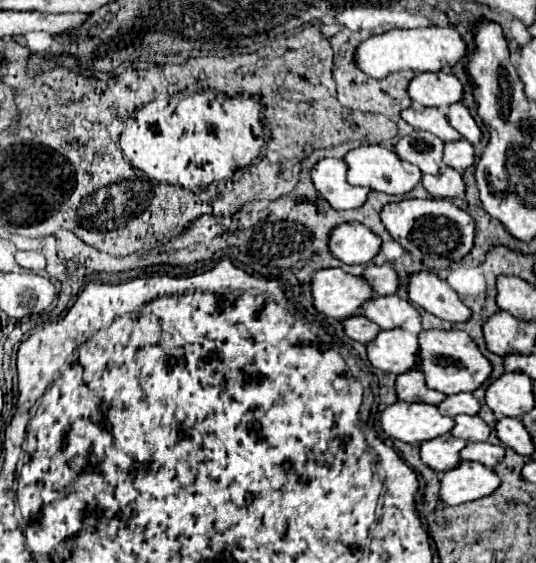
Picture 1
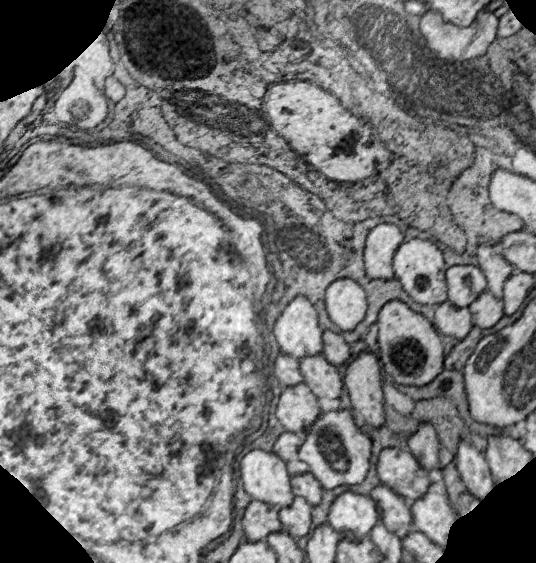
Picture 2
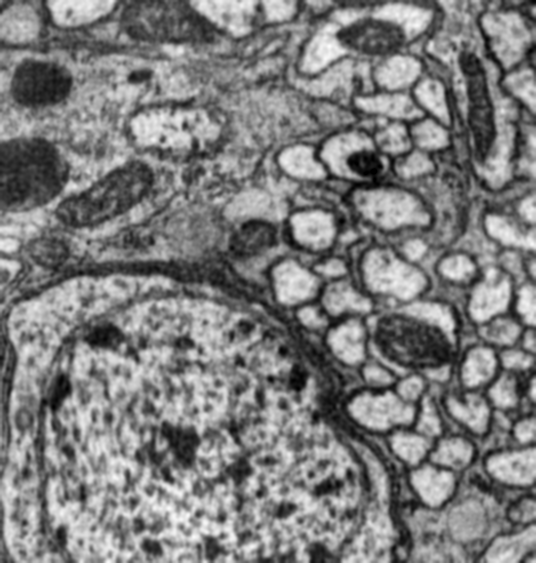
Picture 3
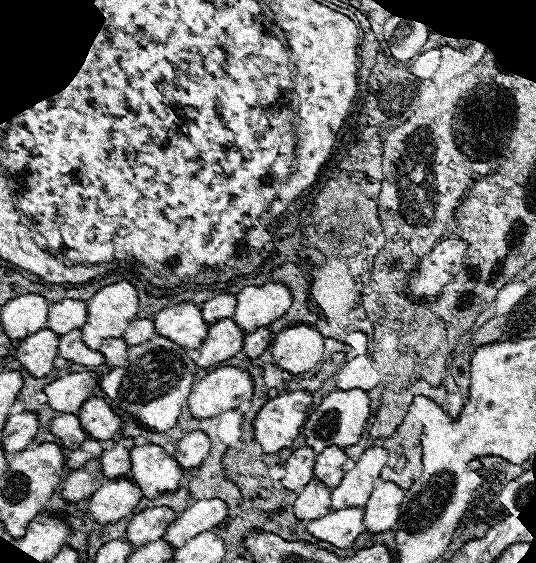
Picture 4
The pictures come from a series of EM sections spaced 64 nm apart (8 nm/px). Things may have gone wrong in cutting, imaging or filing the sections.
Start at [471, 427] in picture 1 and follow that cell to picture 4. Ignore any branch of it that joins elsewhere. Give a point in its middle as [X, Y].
[70, 347]

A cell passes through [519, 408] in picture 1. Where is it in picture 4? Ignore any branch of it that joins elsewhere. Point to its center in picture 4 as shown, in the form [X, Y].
[97, 420]

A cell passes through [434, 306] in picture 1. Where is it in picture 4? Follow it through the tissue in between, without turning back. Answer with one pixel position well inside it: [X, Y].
[223, 389]

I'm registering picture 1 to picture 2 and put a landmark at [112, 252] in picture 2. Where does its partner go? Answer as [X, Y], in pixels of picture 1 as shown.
[146, 373]

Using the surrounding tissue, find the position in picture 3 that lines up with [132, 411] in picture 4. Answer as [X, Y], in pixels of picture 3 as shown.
[446, 338]

